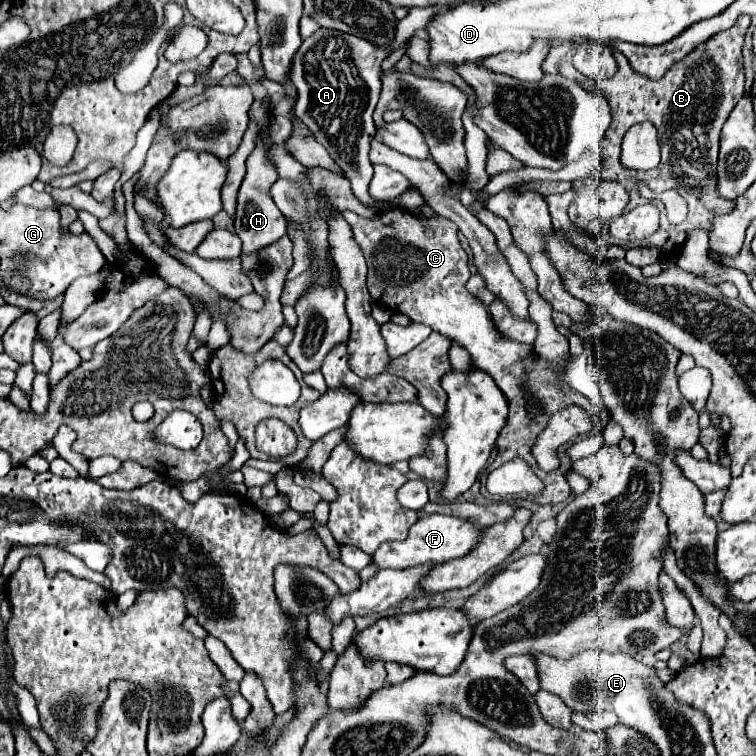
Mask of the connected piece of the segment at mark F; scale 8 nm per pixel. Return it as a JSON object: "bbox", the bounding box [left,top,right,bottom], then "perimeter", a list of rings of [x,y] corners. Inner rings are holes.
{"bbox":[372,514,480,570],"perimeter":[[[430,514],[430,516],[422,516],[408,532],[406,540],[402,542],[384,542],[380,544],[380,548],[372,554],[372,566],[376,566],[378,570],[384,568],[394,568],[394,570],[404,570],[404,568],[412,568],[412,566],[420,566],[420,564],[442,564],[454,558],[462,558],[466,556],[480,538],[480,528],[476,528],[470,522],[464,522],[462,518],[454,518],[454,516],[442,516],[442,514]]]}

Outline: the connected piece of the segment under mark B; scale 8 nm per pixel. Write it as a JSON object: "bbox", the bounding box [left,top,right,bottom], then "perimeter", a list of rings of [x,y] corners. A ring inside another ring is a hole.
{"bbox":[600,18,750,258],"perimeter":[[[738,18],[738,22],[712,36],[708,42],[700,44],[692,54],[674,64],[668,74],[652,82],[648,78],[638,78],[638,74],[630,68],[628,58],[620,52],[614,52],[618,62],[618,72],[614,78],[600,82],[600,92],[608,98],[612,106],[612,126],[608,128],[602,148],[604,148],[604,168],[600,172],[602,180],[616,180],[630,192],[630,206],[624,210],[628,214],[634,206],[642,202],[638,194],[638,184],[646,184],[654,192],[664,192],[674,188],[688,204],[688,218],[684,224],[662,224],[660,232],[644,240],[648,248],[658,248],[666,258],[678,256],[682,242],[696,228],[712,232],[712,218],[716,214],[726,214],[732,210],[734,200],[720,198],[718,182],[716,182],[716,162],[718,162],[718,140],[722,124],[728,114],[742,98],[745,86],[744,66],[742,66],[742,46],[744,36],[750,26],[750,18]],[[636,120],[650,120],[660,138],[662,146],[662,162],[658,168],[640,172],[628,170],[620,164],[620,142],[624,130],[628,130]]]}

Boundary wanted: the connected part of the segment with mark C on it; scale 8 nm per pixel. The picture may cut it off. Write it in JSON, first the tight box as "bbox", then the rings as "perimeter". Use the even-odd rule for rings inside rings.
{"bbox":[344,208,574,470],"perimeter":[[[390,208],[384,214],[378,214],[376,218],[360,218],[358,214],[346,210],[344,218],[352,226],[354,238],[364,252],[364,258],[368,264],[368,290],[370,290],[374,302],[382,302],[390,310],[406,314],[412,322],[430,326],[434,332],[450,338],[454,344],[468,350],[476,368],[488,372],[494,378],[494,382],[498,384],[498,388],[504,392],[504,396],[508,398],[510,412],[506,418],[506,426],[504,426],[504,430],[500,430],[500,438],[496,440],[498,456],[488,466],[488,470],[502,466],[502,462],[512,460],[512,456],[524,458],[534,468],[536,464],[534,464],[530,448],[534,446],[538,434],[546,428],[546,424],[554,412],[558,412],[566,406],[572,406],[574,402],[562,402],[562,390],[556,386],[556,380],[558,380],[556,370],[548,362],[544,362],[542,358],[532,354],[532,346],[510,342],[510,340],[502,338],[502,334],[496,330],[494,322],[490,320],[488,308],[466,290],[464,284],[470,278],[471,272],[468,256],[458,242],[458,226],[452,224],[448,218],[440,216],[434,224],[434,236],[426,236],[424,226],[412,214],[404,212],[402,208]]]}

